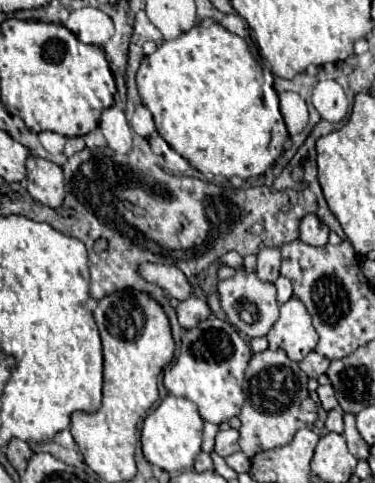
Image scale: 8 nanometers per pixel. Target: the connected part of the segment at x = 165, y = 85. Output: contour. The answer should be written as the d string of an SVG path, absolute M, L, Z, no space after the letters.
M218 23L212 27L196 25L180 37L164 41L156 53L142 59L136 73L136 85L142 103L154 115L158 133L162 133L166 143L204 175L222 175L226 179L256 177L272 167L284 151L288 131L278 109L276 90L264 84L262 71L250 55L246 41Z

